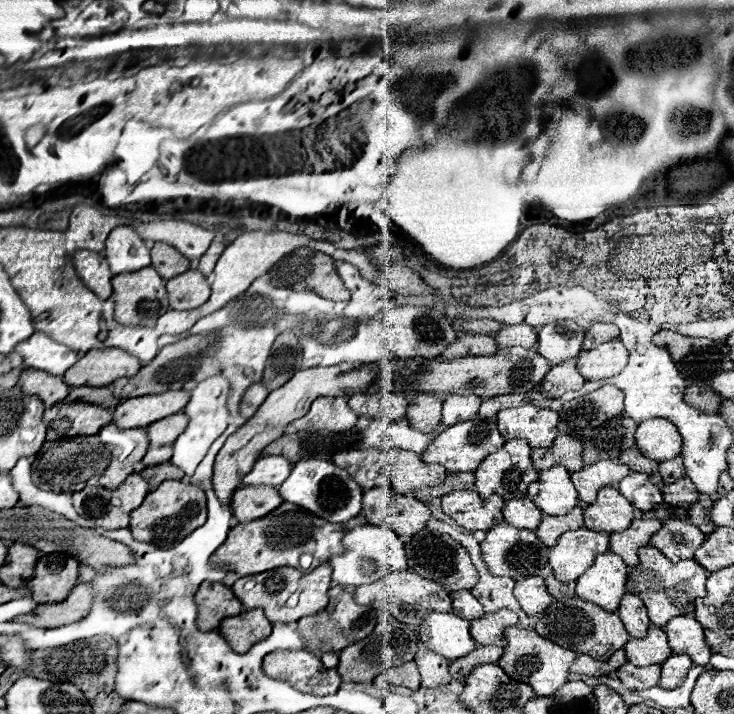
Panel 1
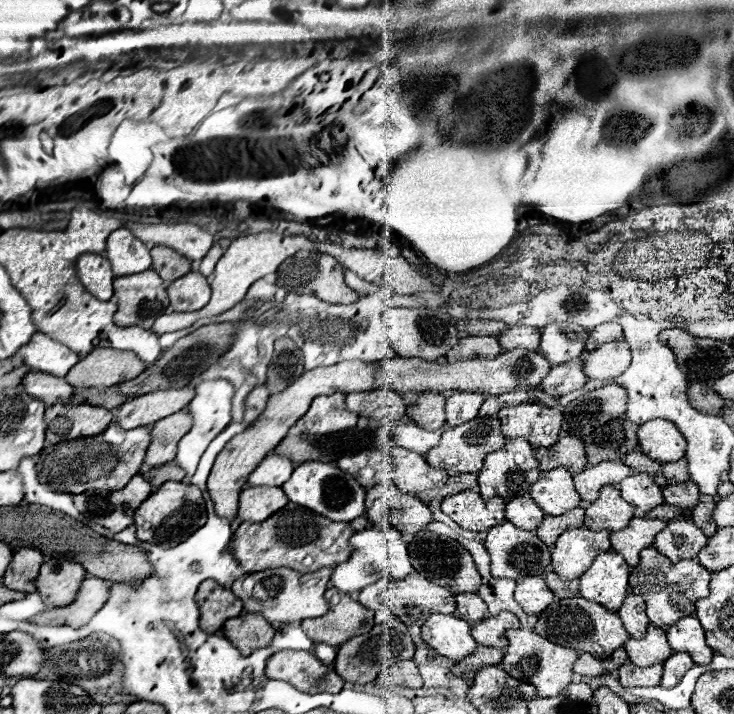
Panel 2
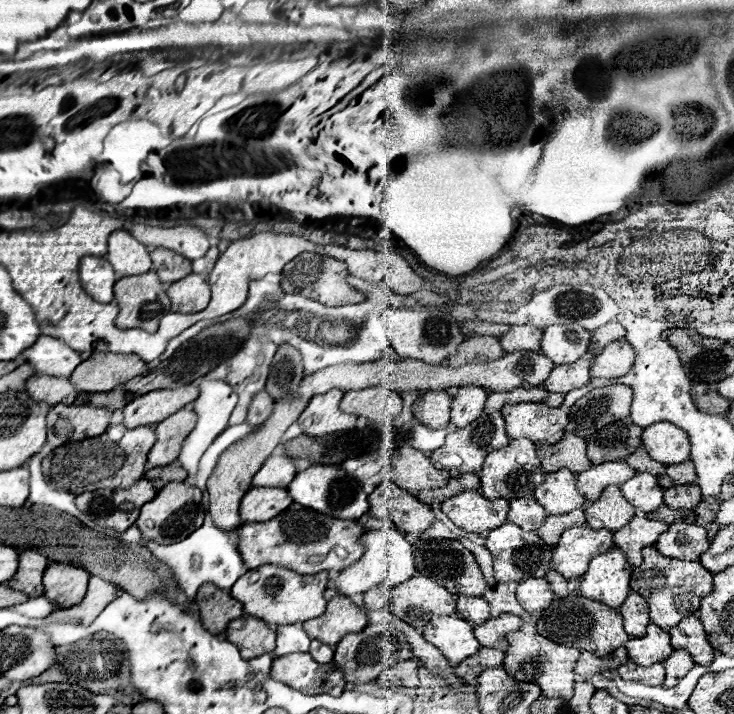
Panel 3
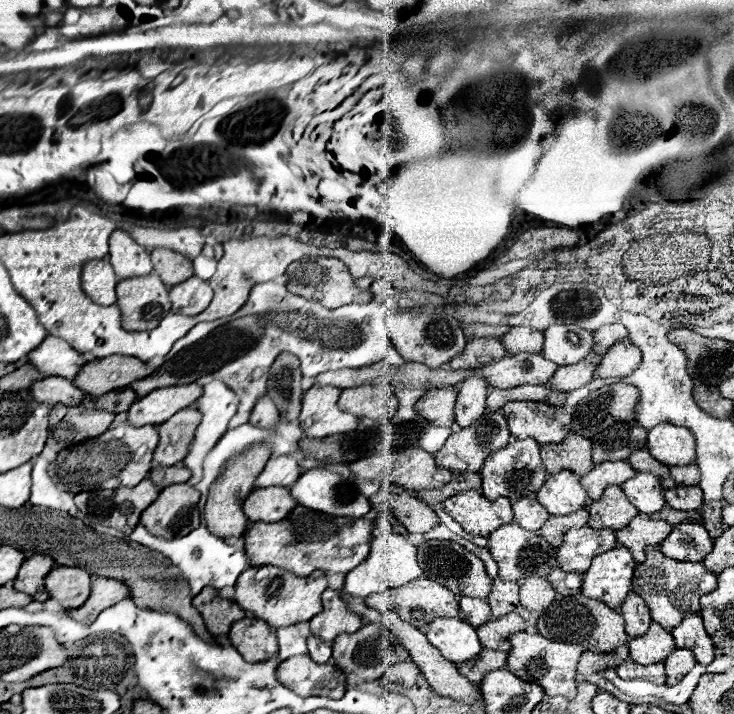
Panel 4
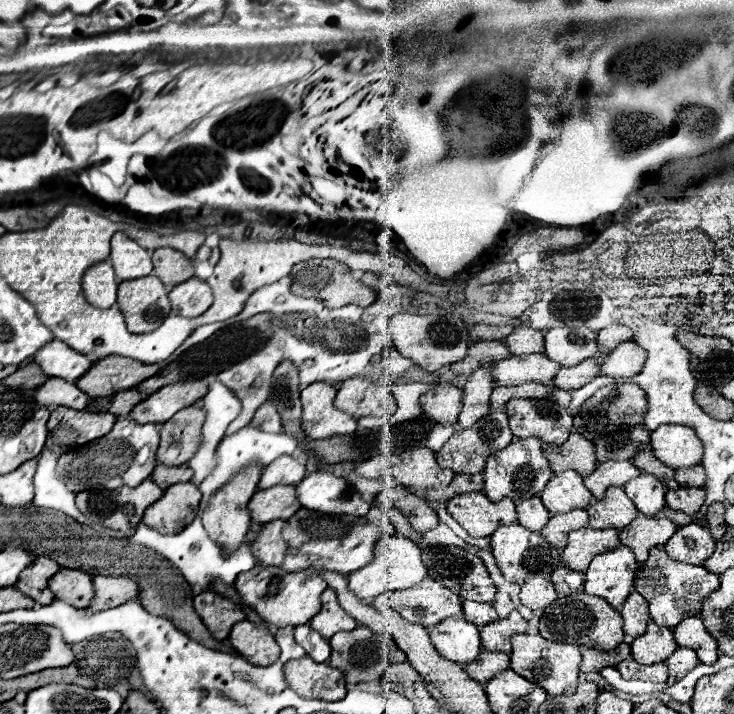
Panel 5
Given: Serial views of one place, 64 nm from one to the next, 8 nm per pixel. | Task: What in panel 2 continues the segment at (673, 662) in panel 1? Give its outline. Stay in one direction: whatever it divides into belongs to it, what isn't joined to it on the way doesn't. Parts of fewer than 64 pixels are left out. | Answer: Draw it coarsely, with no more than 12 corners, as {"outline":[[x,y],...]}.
{"outline":[[674,652],[664,662],[662,686],[676,686],[692,668],[686,652]]}

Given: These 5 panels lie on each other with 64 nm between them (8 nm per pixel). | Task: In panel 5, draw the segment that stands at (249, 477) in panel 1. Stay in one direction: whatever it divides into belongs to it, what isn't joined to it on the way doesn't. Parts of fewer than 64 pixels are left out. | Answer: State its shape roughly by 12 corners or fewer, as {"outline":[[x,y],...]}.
{"outline":[[294,456],[276,458],[260,476],[260,490],[306,476],[306,466]]}

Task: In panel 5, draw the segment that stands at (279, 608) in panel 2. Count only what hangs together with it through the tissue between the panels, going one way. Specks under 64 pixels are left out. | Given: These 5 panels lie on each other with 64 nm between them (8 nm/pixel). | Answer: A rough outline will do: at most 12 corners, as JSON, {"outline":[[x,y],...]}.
{"outline":[[314,568],[234,586],[268,624],[298,626],[320,612],[326,582]]}

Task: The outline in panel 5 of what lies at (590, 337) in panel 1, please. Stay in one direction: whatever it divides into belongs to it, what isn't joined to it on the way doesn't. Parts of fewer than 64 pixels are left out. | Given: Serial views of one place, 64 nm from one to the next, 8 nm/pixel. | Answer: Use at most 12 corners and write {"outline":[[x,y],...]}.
{"outline":[[622,324],[598,332],[598,350],[610,354],[620,342],[632,340],[632,330]]}

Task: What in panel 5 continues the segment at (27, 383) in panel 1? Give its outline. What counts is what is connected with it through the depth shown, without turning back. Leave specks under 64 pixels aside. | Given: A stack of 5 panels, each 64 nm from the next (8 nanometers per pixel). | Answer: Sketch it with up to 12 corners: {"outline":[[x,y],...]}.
{"outline":[[48,378],[36,390],[40,406],[84,410],[88,396],[74,382]]}

